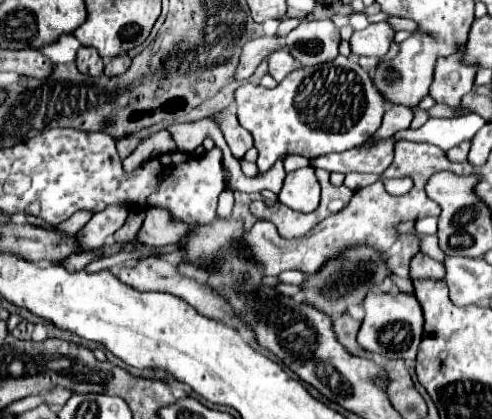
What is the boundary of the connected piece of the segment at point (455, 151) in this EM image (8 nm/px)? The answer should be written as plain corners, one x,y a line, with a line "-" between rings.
462,141
460,145
456,145
448,151
448,159
456,161
456,163
462,163
462,161
466,161
468,151
470,151
470,141

